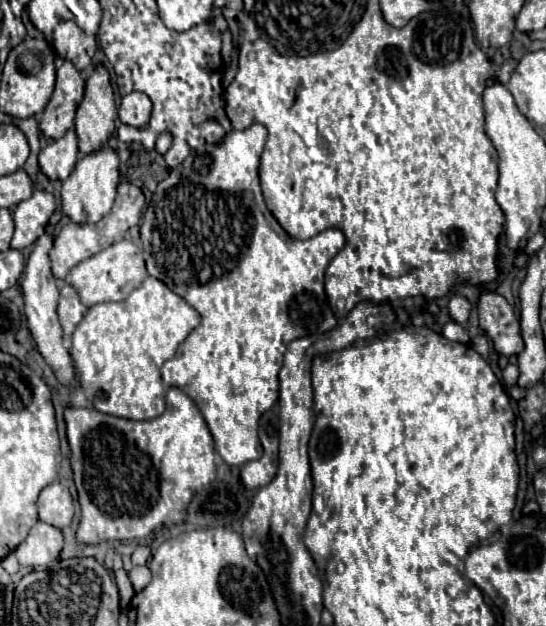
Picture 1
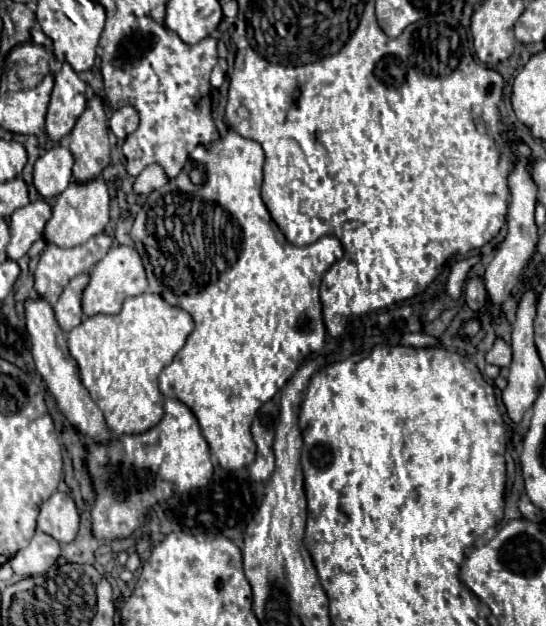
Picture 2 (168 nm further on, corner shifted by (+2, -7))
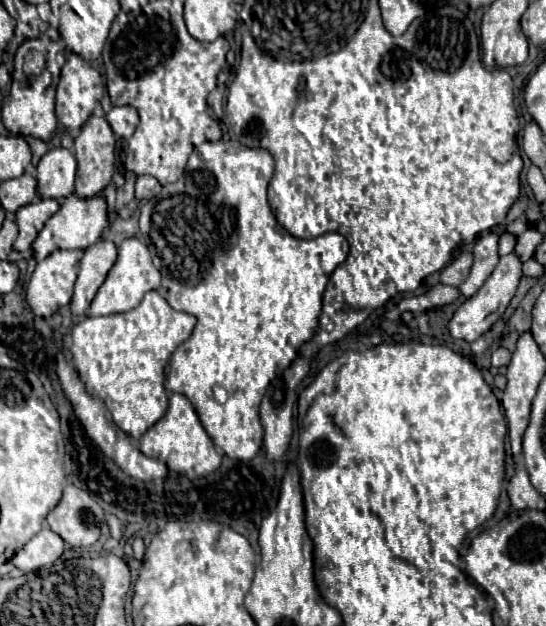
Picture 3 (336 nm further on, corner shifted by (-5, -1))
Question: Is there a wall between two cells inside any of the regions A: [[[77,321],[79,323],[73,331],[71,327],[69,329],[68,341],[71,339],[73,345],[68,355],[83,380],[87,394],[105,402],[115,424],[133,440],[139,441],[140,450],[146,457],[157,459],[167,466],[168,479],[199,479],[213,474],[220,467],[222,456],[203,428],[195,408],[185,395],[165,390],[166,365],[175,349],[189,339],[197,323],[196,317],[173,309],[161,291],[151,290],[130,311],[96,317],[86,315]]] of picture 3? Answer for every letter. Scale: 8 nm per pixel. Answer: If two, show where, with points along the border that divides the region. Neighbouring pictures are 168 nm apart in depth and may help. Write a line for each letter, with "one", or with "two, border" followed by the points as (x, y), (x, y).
A: two, border (169, 393), (166, 411), (139, 440)

